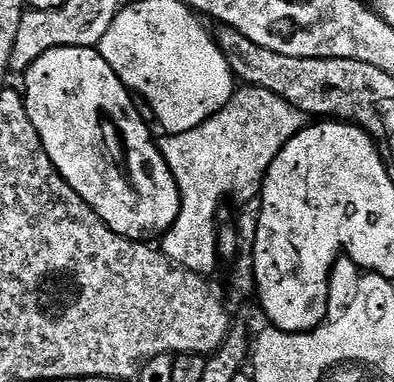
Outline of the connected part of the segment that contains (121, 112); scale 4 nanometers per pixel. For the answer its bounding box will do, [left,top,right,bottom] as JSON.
[22,46,180,242]

